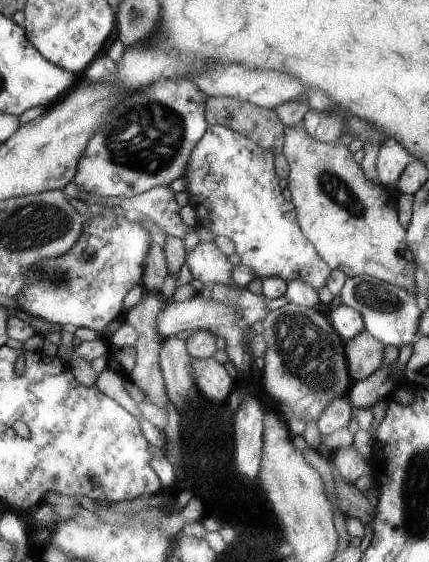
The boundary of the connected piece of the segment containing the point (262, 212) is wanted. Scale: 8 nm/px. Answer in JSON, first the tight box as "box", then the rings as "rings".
{"box":[182,124,332,291],"rings":[[[217,124],[209,127],[206,139],[202,139],[202,143],[198,143],[193,150],[194,161],[190,161],[186,175],[182,175],[186,180],[185,192],[190,200],[189,205],[196,211],[197,224],[210,230],[214,236],[232,240],[236,254],[240,256],[240,263],[250,267],[255,278],[263,280],[277,276],[287,283],[299,279],[310,283],[316,291],[326,286],[332,268],[321,258],[313,243],[306,239],[304,230],[298,227],[300,221],[296,221],[297,211],[294,211],[294,205],[286,201],[280,191],[273,153],[232,128]]]}

